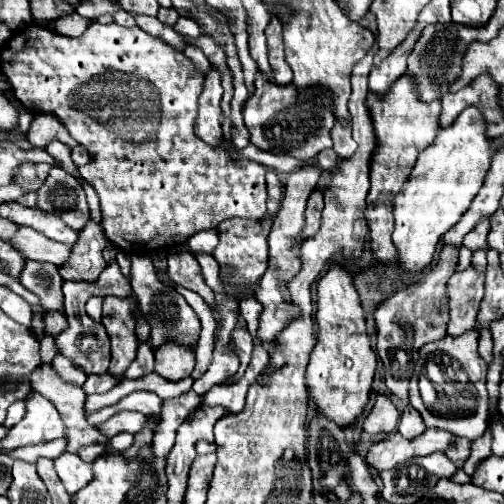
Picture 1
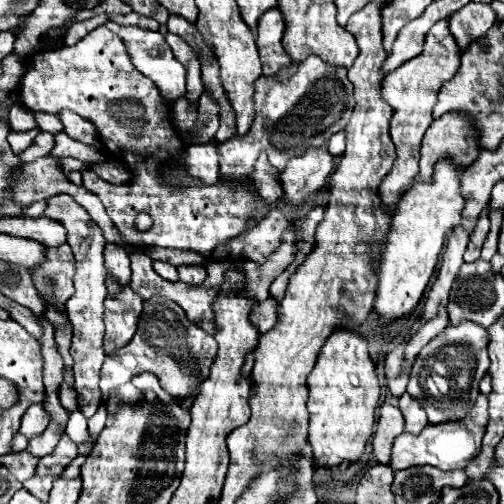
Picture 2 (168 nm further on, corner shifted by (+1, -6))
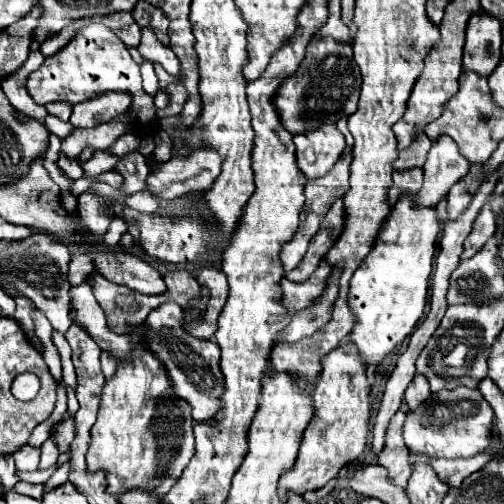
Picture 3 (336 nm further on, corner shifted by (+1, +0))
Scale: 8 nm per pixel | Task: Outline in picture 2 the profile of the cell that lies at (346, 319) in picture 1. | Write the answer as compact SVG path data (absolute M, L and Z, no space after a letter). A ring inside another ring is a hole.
M335 330L319 352L317 364L307 378L309 388L309 444L319 466L335 466L343 460L361 458L373 434L375 408L379 402L379 382L375 364L367 352L367 340L355 330Z

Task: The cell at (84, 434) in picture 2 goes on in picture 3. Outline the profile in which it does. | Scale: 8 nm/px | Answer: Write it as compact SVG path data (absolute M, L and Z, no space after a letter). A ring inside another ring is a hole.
M69 418L69 420L63 420L63 422L55 424L51 428L51 438L55 440L55 444L57 444L57 448L59 448L61 454L67 452L69 450L69 444L73 440L73 420Z

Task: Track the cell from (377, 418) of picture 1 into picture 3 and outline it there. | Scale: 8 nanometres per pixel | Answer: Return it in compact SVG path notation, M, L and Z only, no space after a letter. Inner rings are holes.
M401 410L391 418L391 424L387 430L387 444L377 458L379 466L383 466L389 472L389 480L399 488L407 486L407 480L411 474L411 452L405 446L401 436L403 420L405 420L405 414Z

